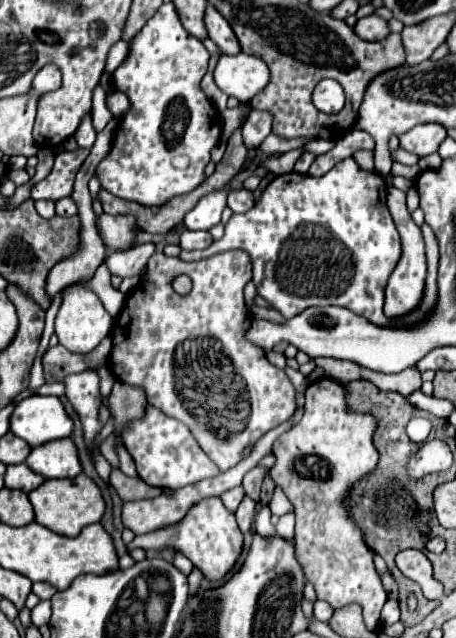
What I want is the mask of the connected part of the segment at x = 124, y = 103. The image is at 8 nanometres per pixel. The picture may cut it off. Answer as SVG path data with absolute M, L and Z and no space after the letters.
M115 90L115 92L111 92L111 94L107 96L107 106L109 106L109 110L113 112L113 116L115 116L115 118L121 118L121 116L125 116L125 114L127 114L129 98L127 98L123 92Z

